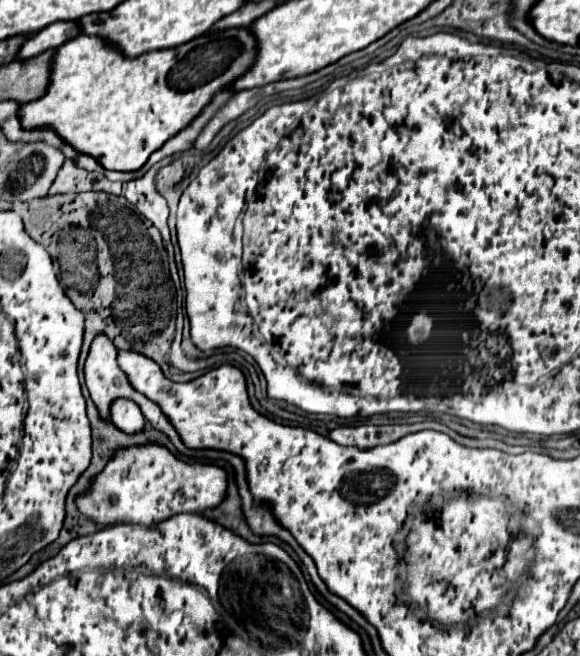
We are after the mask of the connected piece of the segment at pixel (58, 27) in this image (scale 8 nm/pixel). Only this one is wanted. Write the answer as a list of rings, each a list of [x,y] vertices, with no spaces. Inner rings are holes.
[[[75,21],[47,25],[35,37],[27,39],[27,43],[23,45],[23,49],[19,53],[19,59],[29,59],[29,57],[35,57],[47,49],[57,49],[59,45],[71,41],[75,35],[79,35],[79,25],[75,25]]]

